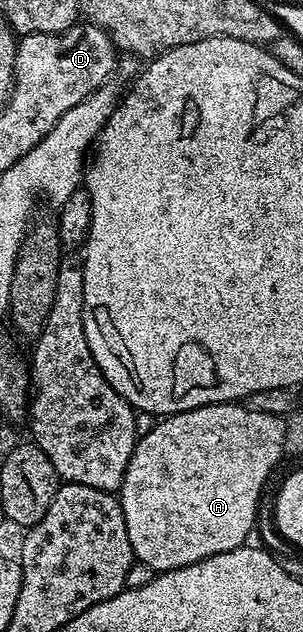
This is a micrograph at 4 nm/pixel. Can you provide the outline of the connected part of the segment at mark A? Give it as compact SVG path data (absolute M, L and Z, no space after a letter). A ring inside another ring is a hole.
M215 402L212 406L161 417L150 432L140 434L118 491L133 559L163 572L245 545L256 522L256 505L264 481L284 454L284 424L284 418L254 412L243 404Z

